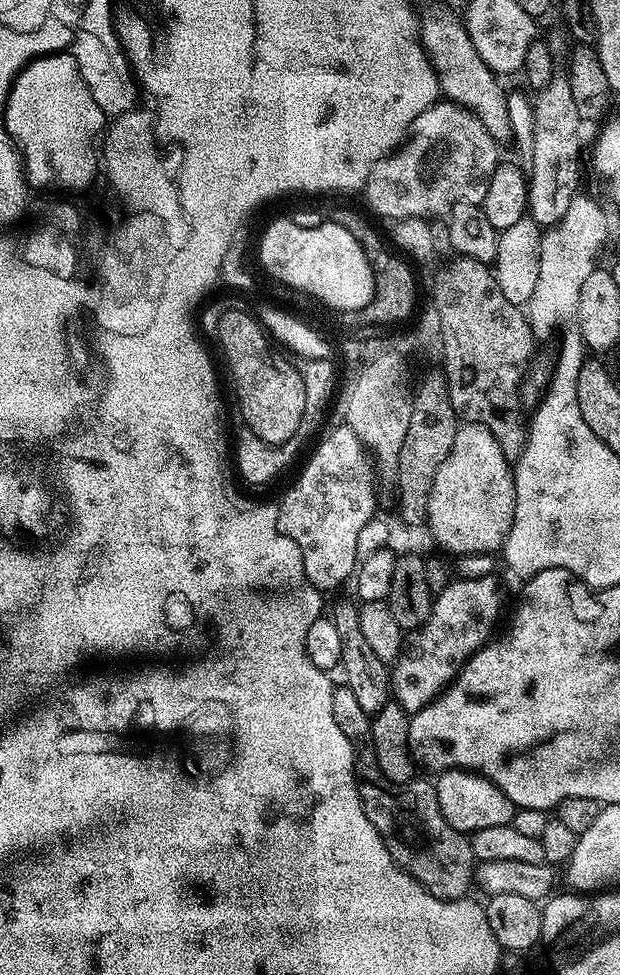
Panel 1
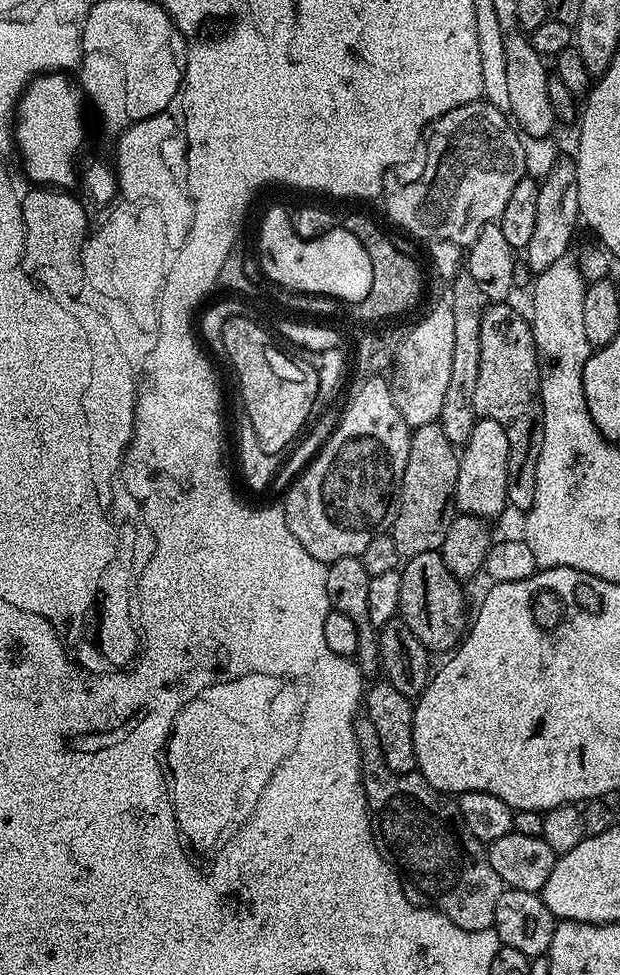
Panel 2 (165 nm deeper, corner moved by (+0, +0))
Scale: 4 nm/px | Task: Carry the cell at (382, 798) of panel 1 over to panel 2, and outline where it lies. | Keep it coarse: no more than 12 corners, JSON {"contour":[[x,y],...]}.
{"contour":[[357,719],[372,837],[405,892],[462,930],[506,889],[451,795],[394,774]]}

